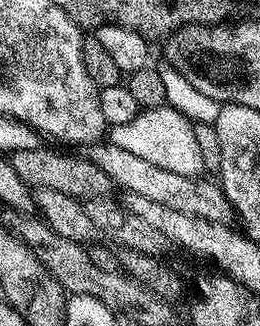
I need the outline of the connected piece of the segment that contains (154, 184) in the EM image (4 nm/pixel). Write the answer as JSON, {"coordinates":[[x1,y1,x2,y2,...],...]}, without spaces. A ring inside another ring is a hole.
{"coordinates":[[94,143,88,146,87,156,96,165,103,167,103,171,107,171,114,186,125,189,126,194,143,195,143,199,151,199,151,203,163,203,163,207,183,211,183,215,188,217,198,217,208,221,230,220,229,199,216,180,205,181,206,179,187,175,175,175,175,171,163,171,163,167,155,167,153,163,147,163,147,159,139,159,137,155,131,155,131,151,123,151,123,147,115,147,111,143]]}

